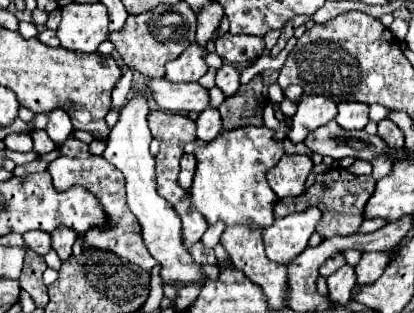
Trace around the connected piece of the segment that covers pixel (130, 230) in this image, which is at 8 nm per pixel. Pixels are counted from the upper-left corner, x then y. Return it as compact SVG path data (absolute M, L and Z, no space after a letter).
M72 134L68 136L66 142L62 142L58 146L58 152L60 152L60 156L48 164L48 172L52 176L56 190L64 192L72 186L82 186L86 190L92 190L92 194L96 194L102 210L106 210L106 214L108 214L108 228L106 230L92 228L86 234L82 234L84 250L88 250L88 248L112 250L116 256L126 258L128 262L132 262L144 270L152 270L152 266L156 266L156 262L152 260L152 254L148 254L148 248L144 246L144 240L140 234L140 224L136 222L136 216L128 210L124 176L120 174L120 170L116 170L112 164L108 164L104 156L94 156L90 152L88 144L74 138Z

